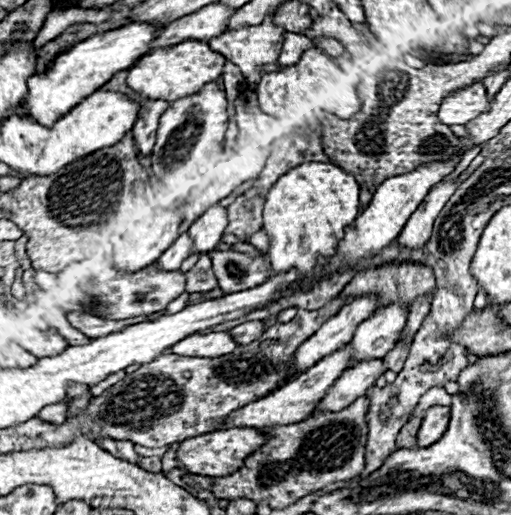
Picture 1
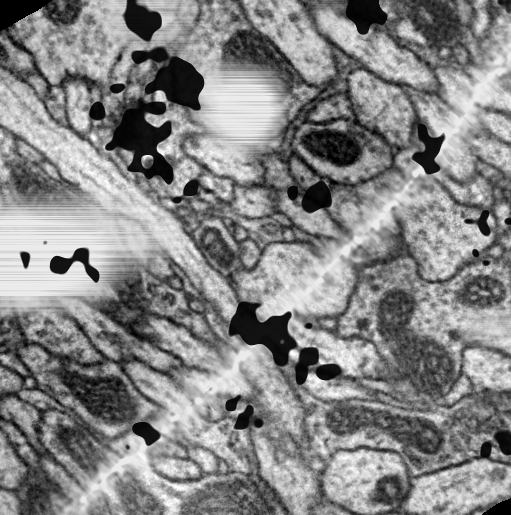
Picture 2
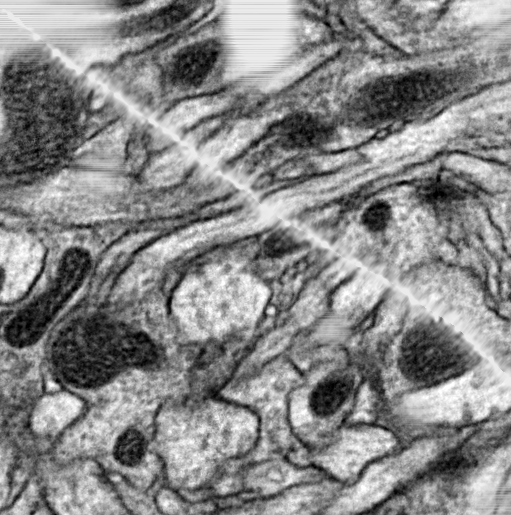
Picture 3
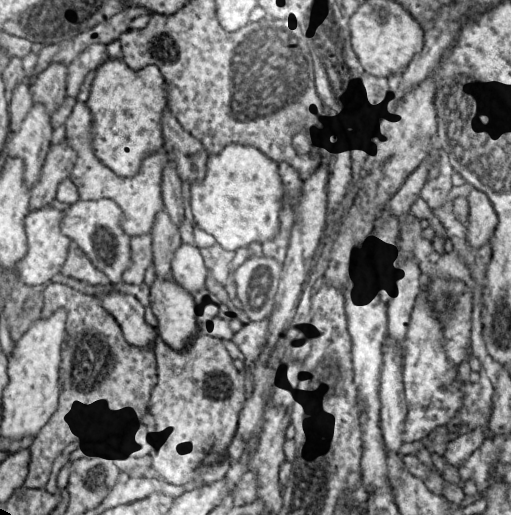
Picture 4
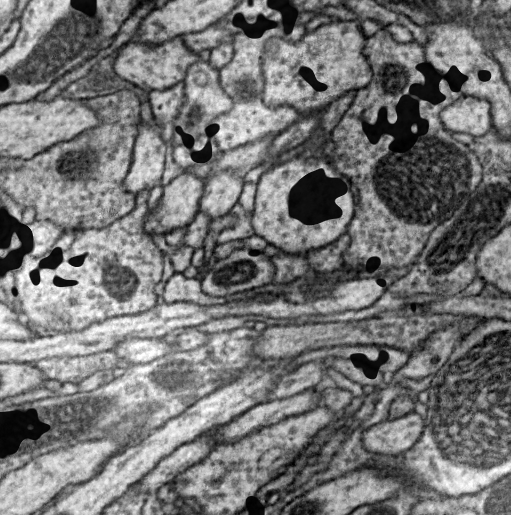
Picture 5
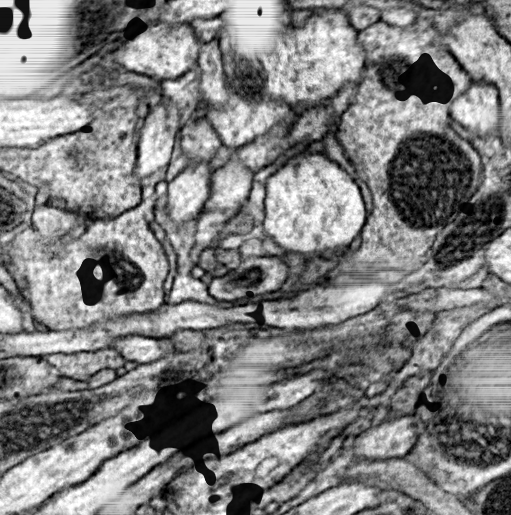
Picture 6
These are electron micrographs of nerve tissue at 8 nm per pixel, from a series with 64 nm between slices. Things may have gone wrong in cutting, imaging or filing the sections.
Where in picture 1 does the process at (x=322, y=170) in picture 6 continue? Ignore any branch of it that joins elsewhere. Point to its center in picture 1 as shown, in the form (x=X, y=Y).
(x=308, y=210)

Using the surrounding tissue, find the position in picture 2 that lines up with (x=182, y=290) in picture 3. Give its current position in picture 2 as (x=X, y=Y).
(x=319, y=309)

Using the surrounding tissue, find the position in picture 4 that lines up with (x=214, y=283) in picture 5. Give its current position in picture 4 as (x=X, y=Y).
(x=257, y=306)

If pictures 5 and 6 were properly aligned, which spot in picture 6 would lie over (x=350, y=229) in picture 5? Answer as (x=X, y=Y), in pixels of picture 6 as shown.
(x=362, y=235)

